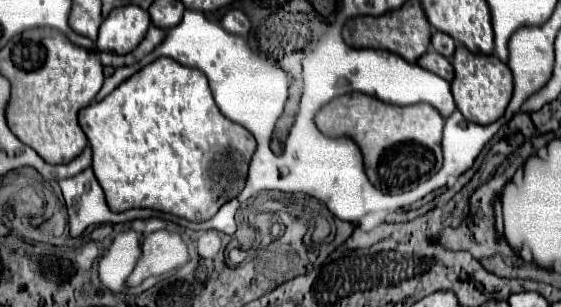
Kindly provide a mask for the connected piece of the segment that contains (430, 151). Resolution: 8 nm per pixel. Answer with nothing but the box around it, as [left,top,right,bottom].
[316,92,444,194]

